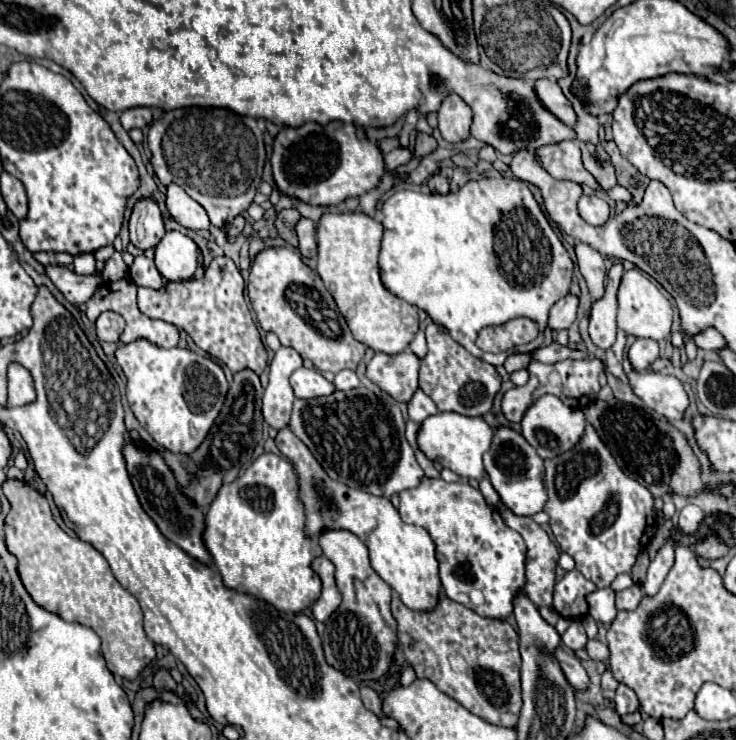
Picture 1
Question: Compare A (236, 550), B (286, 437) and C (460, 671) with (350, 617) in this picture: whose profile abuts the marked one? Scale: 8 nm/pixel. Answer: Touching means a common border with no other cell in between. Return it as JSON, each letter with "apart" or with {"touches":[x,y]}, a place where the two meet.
{"A":{"touches":[319,545]},"B":{"touches":[367,550]},"C":{"touches":[395,628]}}

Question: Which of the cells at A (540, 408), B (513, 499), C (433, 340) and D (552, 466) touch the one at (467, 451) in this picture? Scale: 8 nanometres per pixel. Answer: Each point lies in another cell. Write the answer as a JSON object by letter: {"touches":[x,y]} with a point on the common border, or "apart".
{"A":"apart","B":{"touches":[487,450]},"C":{"touches":[461,414]},"D":"apart"}

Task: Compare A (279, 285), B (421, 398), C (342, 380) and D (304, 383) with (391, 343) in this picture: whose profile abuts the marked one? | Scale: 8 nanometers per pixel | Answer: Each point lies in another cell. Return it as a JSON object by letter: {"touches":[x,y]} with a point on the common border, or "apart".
{"A":{"touches":[339,310]},"B":"apart","C":"apart","D":"apart"}

